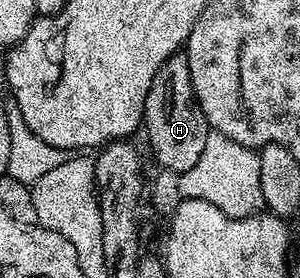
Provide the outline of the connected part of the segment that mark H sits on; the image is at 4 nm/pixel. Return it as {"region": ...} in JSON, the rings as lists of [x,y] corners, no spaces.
{"region":[[[183,53],[173,54],[165,60],[162,68],[158,68],[154,84],[150,84],[150,92],[146,96],[142,126],[144,130],[148,129],[148,146],[156,157],[159,169],[182,175],[198,163],[210,127],[194,96],[188,60]]]}

